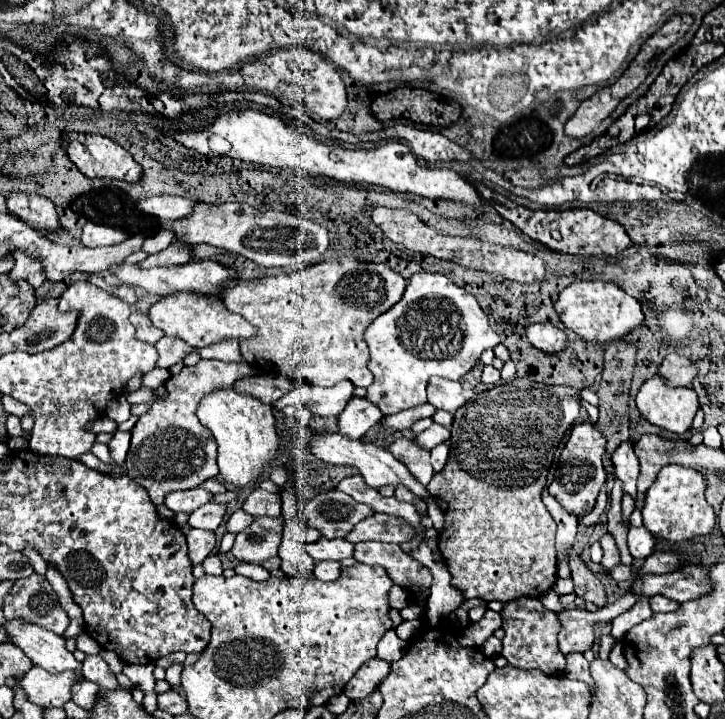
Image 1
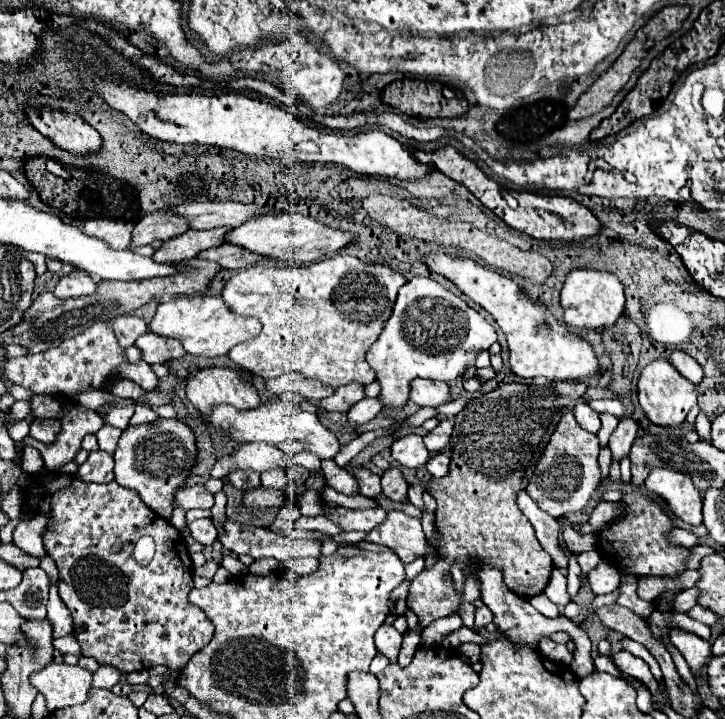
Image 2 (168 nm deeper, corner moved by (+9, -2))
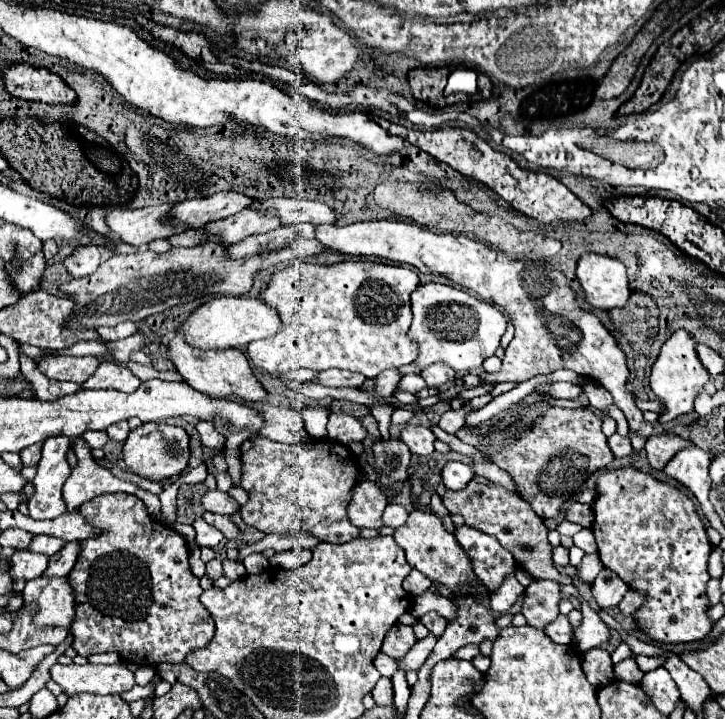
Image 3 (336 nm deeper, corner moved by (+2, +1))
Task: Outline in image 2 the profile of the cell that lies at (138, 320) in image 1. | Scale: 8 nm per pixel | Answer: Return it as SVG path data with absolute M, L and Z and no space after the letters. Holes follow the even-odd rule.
M124 314L124 316L118 316L112 320L112 330L116 332L120 346L130 348L130 346L134 346L138 336L148 332L148 326L142 318L138 318L134 314Z

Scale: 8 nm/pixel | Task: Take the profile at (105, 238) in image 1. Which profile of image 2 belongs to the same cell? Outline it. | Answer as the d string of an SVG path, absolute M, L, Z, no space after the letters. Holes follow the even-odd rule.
M98 218L98 220L88 220L88 222L84 224L84 232L86 232L88 236L96 236L96 238L104 240L110 248L124 250L124 248L128 248L128 244L130 244L132 224Z

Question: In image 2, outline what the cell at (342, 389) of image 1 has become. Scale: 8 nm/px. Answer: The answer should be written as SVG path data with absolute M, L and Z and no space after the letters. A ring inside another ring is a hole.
M346 384L334 390L332 396L318 402L318 406L326 412L346 412L352 404L360 402L364 398L364 386L362 384Z

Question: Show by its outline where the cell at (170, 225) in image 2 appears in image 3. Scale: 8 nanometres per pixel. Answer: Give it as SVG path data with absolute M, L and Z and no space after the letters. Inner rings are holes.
M215 193L211 197L203 197L203 199L189 199L189 201L181 201L175 205L173 213L179 221L191 225L193 229L201 229L211 221L219 221L225 219L241 209L245 209L247 205L251 205L251 201L255 201L253 197L247 197L243 193Z

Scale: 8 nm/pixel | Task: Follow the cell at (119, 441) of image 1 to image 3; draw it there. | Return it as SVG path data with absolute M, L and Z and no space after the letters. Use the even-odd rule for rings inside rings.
M119 421L119 423L115 423L115 425L109 425L105 431L107 431L107 435L109 435L111 439L115 439L115 441L125 441L127 435L129 435L129 423L127 423L127 421Z

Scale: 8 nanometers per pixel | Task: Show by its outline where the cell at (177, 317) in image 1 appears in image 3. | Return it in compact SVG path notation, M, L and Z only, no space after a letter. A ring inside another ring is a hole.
M217 297L199 309L195 309L189 319L181 325L185 339L199 349L227 349L227 347L243 347L251 341L271 337L283 329L283 321L279 321L279 313L271 309L261 299L251 297Z

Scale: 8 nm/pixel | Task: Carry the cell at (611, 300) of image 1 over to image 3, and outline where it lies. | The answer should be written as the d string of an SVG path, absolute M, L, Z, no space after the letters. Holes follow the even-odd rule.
M583 253L577 261L577 279L595 309L623 307L631 293L625 265L609 255Z

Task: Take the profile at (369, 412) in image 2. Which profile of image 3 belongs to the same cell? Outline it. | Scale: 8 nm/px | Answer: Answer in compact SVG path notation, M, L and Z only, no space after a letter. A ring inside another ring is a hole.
M409 373L409 375L405 375L405 377L401 379L399 387L401 387L401 389L405 389L405 391L409 391L409 393L417 393L417 391L421 391L423 387L427 387L427 383L423 381L423 377L421 377L421 375Z

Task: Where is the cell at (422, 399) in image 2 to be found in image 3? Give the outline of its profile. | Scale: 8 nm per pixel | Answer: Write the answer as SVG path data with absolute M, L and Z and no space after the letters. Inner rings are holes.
M429 365L427 369L421 371L421 377L427 381L429 387L435 387L435 389L441 389L445 387L449 381L455 379L455 371L449 367L449 365Z

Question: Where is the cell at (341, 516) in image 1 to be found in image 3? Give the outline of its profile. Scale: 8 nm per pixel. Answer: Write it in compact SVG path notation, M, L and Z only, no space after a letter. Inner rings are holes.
M389 503L385 507L385 513L383 513L383 523L387 527L401 527L409 517L409 511L401 505L395 505L395 503Z

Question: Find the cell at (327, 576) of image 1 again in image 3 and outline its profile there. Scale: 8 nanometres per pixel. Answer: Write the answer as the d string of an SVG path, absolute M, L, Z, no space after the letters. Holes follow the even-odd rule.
M295 547L289 551L275 553L275 557L271 559L271 565L279 569L297 569L297 567L303 567L307 561L311 561L311 549Z

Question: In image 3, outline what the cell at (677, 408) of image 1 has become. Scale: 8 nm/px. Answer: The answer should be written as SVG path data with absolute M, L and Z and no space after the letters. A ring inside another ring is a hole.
M677 329L661 347L661 353L657 357L657 361L653 363L653 371L651 371L651 389L655 393L655 397L663 403L665 411L663 415L658 417L658 422L667 423L671 419L675 419L677 415L685 415L693 411L693 401L695 397L703 391L703 385L709 381L709 373L707 369L703 369L699 355L695 353L695 341L693 337L685 331L685 329Z

